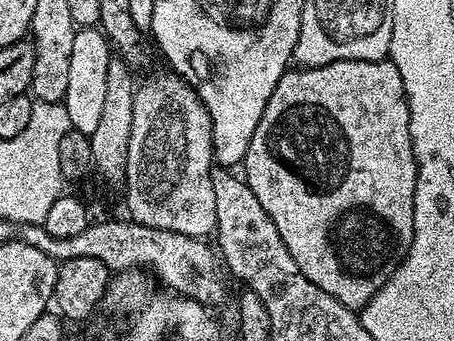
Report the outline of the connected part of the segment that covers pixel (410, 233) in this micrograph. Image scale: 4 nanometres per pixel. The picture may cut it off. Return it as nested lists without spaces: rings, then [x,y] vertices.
[[[337,61],[321,65],[315,69],[294,67],[283,75],[280,83],[276,83],[276,91],[268,99],[268,107],[264,107],[264,115],[260,115],[260,123],[250,140],[248,155],[244,162],[244,180],[246,186],[260,199],[260,207],[268,211],[272,223],[276,223],[276,231],[280,231],[280,239],[284,239],[284,247],[296,259],[296,267],[304,271],[320,291],[328,291],[332,299],[344,303],[344,307],[360,311],[382,289],[382,284],[397,271],[412,247],[414,238],[414,196],[416,195],[416,179],[418,164],[414,158],[412,135],[410,134],[410,108],[406,102],[404,79],[400,79],[400,71],[396,71],[394,62],[384,61]]]

